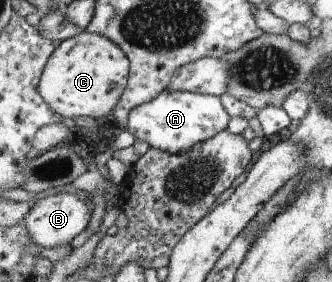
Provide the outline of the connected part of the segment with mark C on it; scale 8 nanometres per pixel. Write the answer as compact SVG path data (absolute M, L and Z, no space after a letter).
M86 30L69 38L55 49L43 72L39 92L47 104L62 117L91 116L105 122L110 119L113 108L119 104L131 70L130 57L110 37Z

